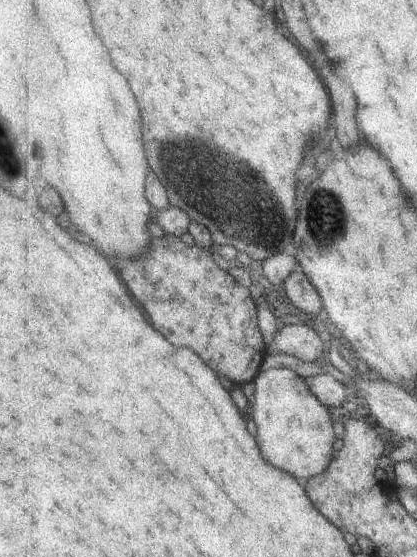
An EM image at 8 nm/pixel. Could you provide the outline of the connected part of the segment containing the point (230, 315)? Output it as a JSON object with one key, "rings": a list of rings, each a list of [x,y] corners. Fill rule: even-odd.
{"rings":[[[167,234],[156,237],[148,249],[148,253],[140,255],[138,259],[120,259],[120,271],[136,299],[148,311],[154,327],[162,331],[174,345],[178,347],[194,347],[210,367],[218,373],[230,377],[234,384],[241,385],[255,381],[262,369],[261,365],[267,356],[267,344],[260,330],[258,307],[252,298],[250,289],[238,285],[228,270],[222,269],[214,261],[213,249],[200,247],[198,244],[186,245],[181,237]]]}

